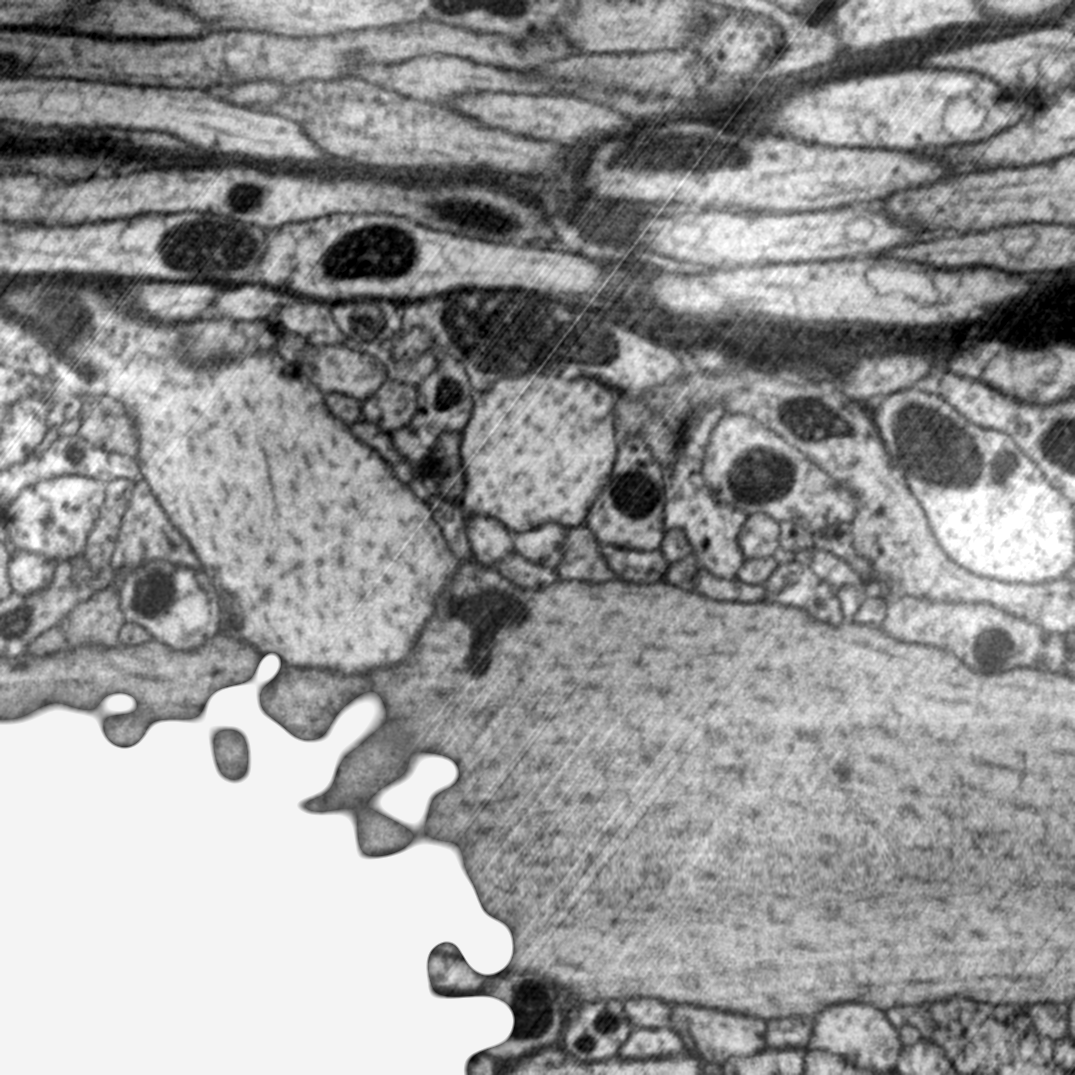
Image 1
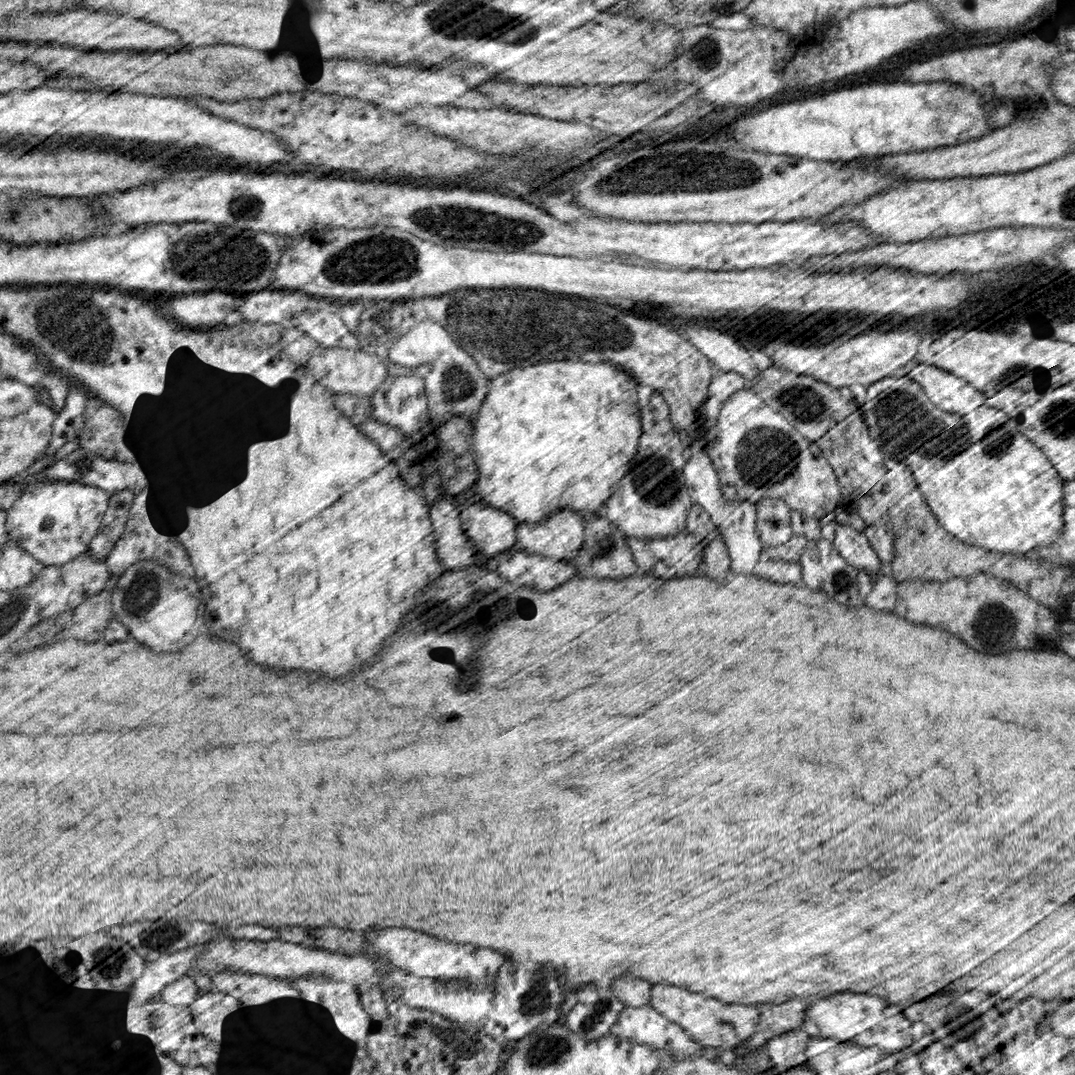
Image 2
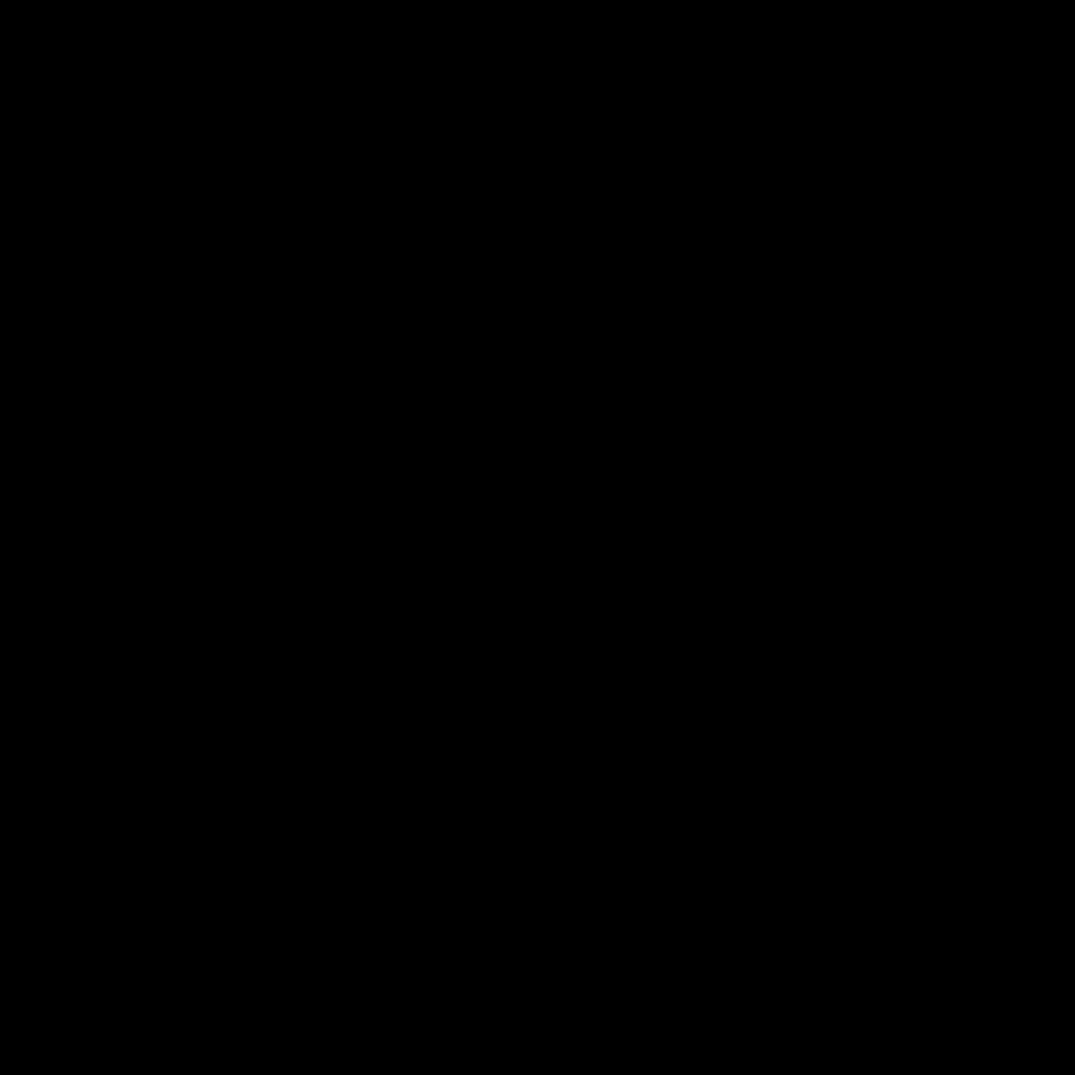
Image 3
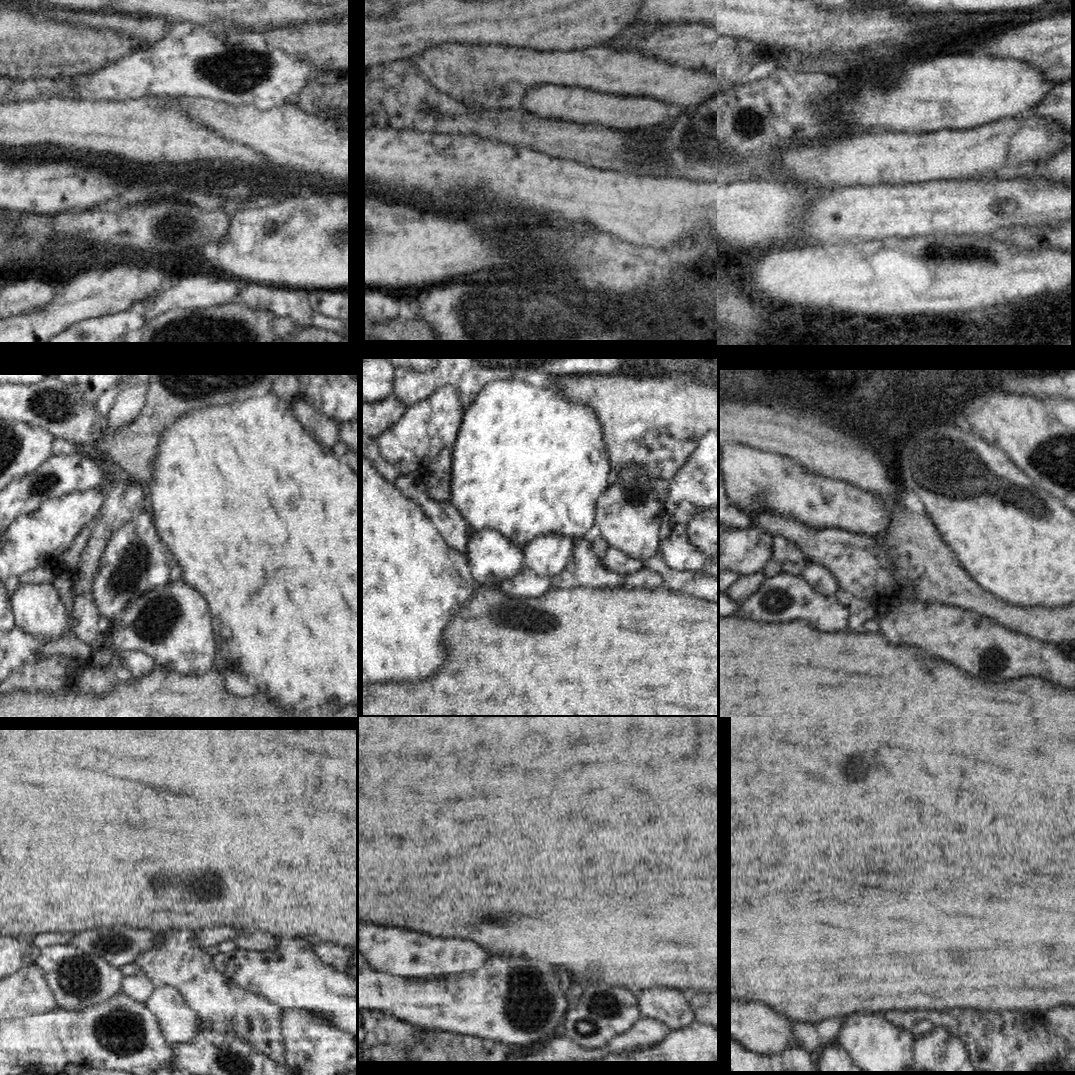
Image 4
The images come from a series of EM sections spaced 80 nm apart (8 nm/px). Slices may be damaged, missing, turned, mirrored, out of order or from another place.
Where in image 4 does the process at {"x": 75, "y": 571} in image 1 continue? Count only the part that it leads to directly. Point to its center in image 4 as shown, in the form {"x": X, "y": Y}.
{"x": 1, "y": 654}

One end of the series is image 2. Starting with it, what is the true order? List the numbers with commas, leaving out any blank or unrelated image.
2, 1, 4

